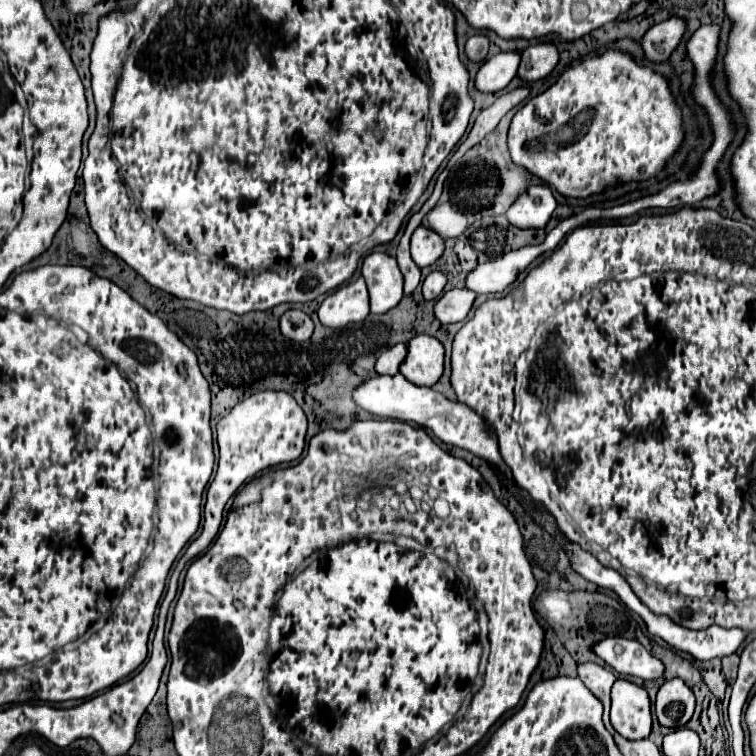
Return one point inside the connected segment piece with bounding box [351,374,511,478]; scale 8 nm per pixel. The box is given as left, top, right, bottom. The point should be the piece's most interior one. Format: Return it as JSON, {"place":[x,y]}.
{"place":[394,397]}

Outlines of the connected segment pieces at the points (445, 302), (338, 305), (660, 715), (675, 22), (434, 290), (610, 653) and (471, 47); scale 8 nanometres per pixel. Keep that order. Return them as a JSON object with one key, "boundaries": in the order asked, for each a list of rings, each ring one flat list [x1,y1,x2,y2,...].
{"boundaries":[[[453,288,453,290,447,290,439,296,439,300,435,302,435,318,441,322,441,324,451,324,451,322,459,322,467,316,467,312,471,310,471,304,475,300,475,292,469,292,469,290,459,290,459,288]],[[361,276,331,292,319,306,319,320,323,326,329,328,341,328,349,322,359,322,367,314,369,314,369,296,365,280]],[[673,678,659,688,655,714,661,726,681,728,691,720,693,710,695,710,695,696,683,680]],[[677,16,649,28,641,38,641,48,645,58,649,62,665,62,679,44,683,32,685,32,685,22]],[[433,270,433,272,423,280,423,296,425,296,425,300,433,300,433,298,437,298,437,296,443,292,445,282,447,282,445,274]],[[605,638,595,644,593,650,619,674,639,676,643,680,657,680,665,672,665,664,657,656,647,652,637,640]],[[471,36,467,40,467,46,465,46,465,56,471,60,471,62,483,62,485,56,487,56,487,50,489,50,489,40,485,36]]]}

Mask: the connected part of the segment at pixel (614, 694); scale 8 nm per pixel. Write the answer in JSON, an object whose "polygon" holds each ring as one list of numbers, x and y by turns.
{"polygon":[[619,678,611,690,611,724,627,740,647,738,651,732,651,704,643,686]]}

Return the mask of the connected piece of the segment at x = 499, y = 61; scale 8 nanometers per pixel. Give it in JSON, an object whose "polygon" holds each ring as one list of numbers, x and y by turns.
{"polygon":[[501,52,489,58,475,76,475,88,479,92,499,92,503,90,517,74,521,54,519,52]]}

